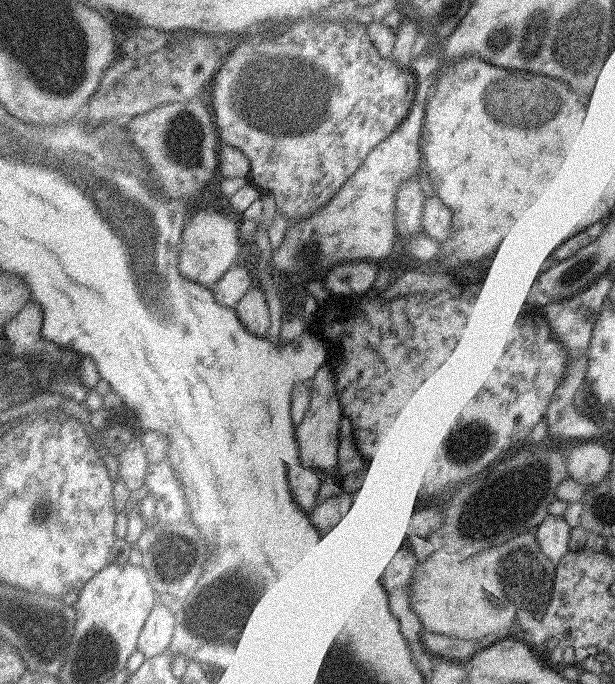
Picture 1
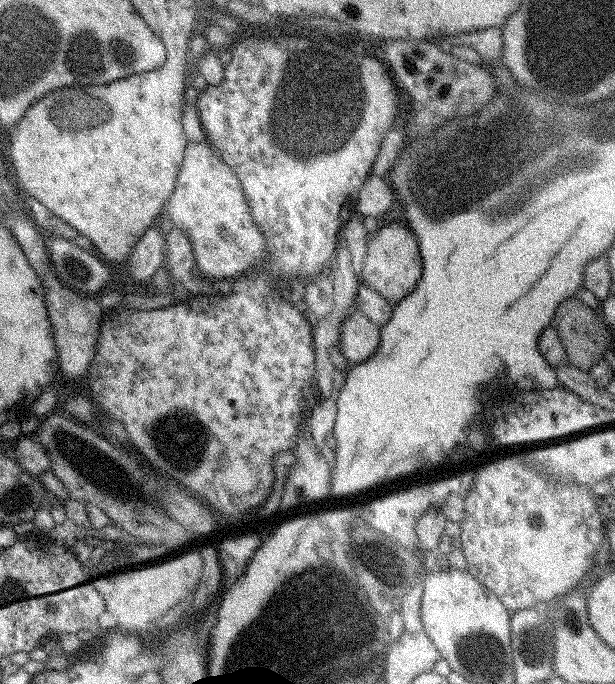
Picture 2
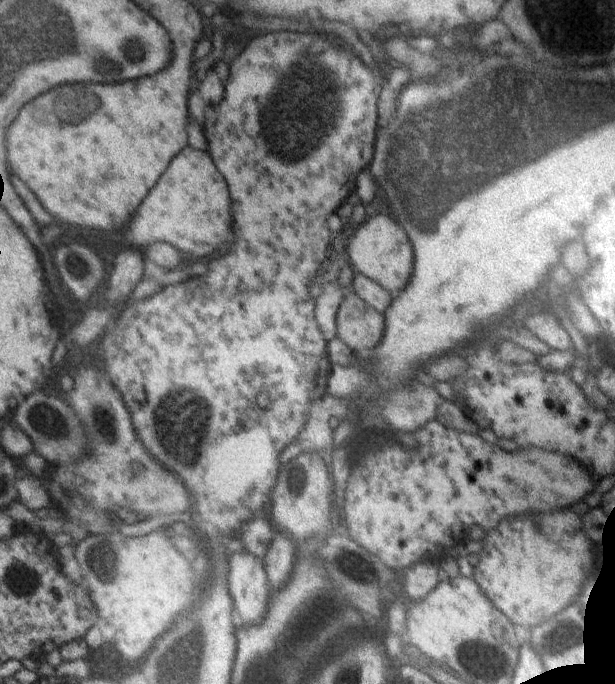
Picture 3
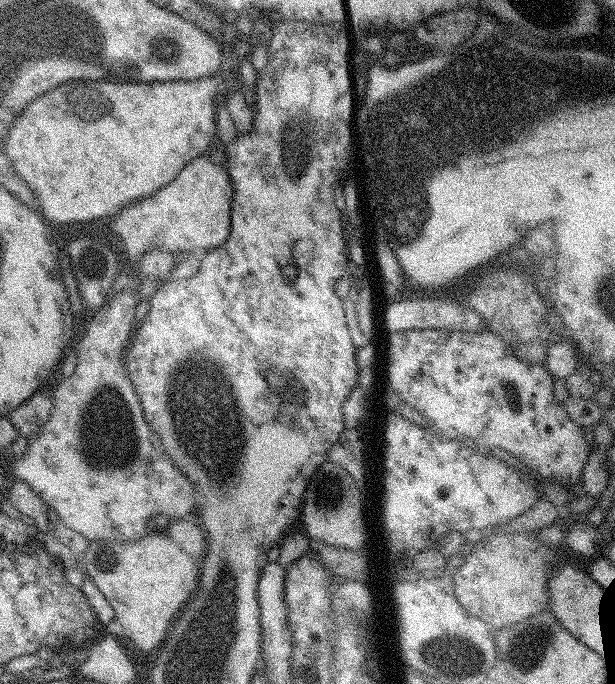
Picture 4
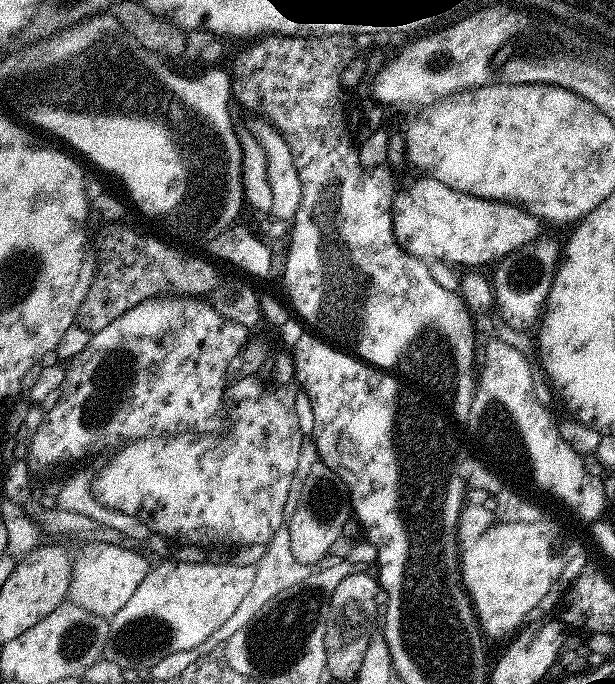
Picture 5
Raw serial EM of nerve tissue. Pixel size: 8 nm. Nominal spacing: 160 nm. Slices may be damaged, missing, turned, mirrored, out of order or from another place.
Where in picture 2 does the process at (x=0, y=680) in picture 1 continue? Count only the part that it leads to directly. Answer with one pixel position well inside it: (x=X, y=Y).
(x=581, y=656)

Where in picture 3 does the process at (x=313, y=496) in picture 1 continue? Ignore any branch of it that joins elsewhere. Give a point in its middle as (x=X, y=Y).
(x=278, y=560)

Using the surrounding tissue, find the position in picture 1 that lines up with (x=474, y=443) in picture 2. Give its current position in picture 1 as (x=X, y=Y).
(x=110, y=395)

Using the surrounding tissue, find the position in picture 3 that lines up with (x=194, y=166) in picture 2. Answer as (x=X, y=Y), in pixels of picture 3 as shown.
(x=192, y=160)

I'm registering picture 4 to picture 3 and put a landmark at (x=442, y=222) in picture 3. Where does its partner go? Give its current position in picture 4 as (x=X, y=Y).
(x=425, y=223)

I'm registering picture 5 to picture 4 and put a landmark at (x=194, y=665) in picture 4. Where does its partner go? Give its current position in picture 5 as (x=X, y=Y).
(x=444, y=660)

